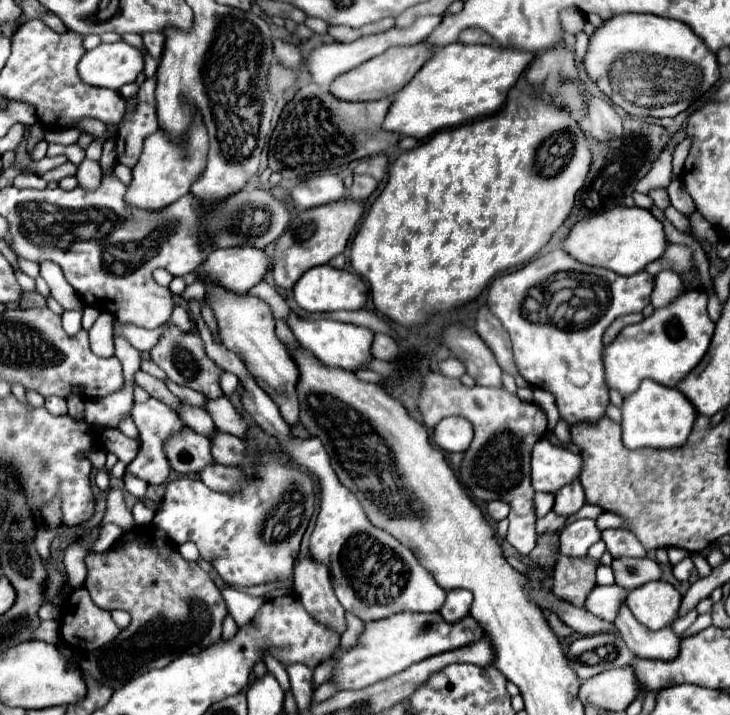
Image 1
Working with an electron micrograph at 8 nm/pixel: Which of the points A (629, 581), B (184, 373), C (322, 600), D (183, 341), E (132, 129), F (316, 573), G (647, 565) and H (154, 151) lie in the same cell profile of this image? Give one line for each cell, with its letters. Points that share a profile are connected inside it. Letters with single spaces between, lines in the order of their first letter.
A G
B D
C F
E
H

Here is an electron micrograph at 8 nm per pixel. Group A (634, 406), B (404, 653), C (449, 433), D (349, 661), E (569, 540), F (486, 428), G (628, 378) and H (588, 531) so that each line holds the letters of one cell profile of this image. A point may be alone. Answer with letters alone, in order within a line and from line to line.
A
B D
C
E H
F
G

